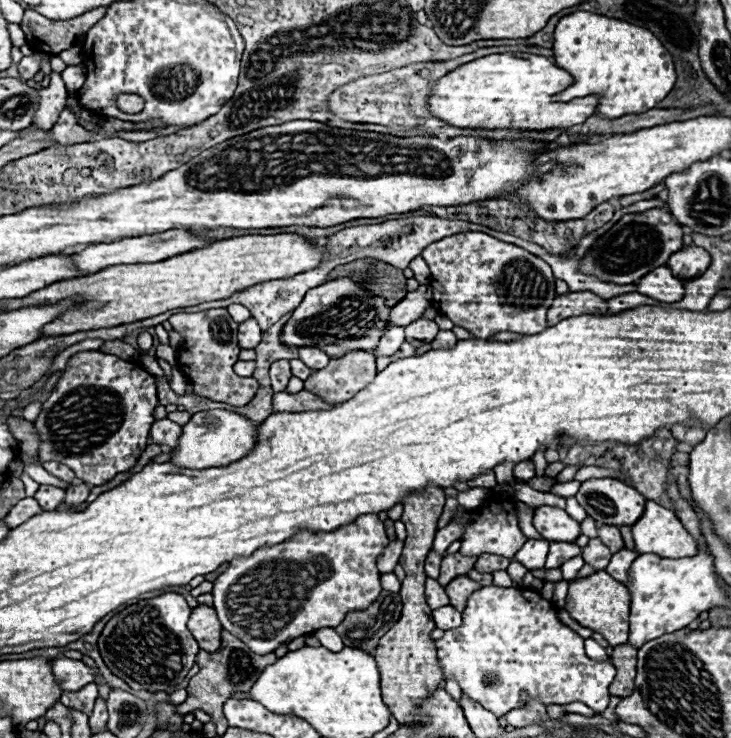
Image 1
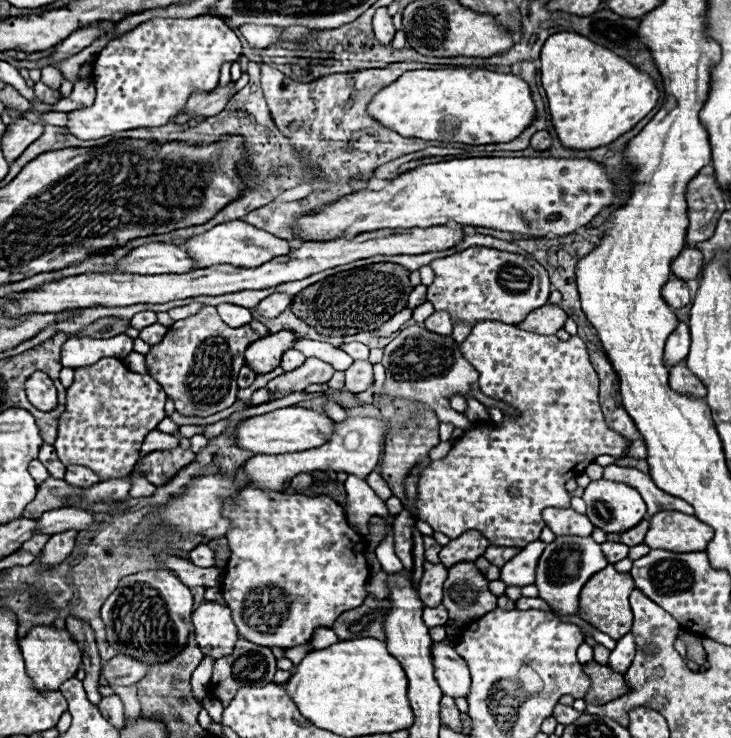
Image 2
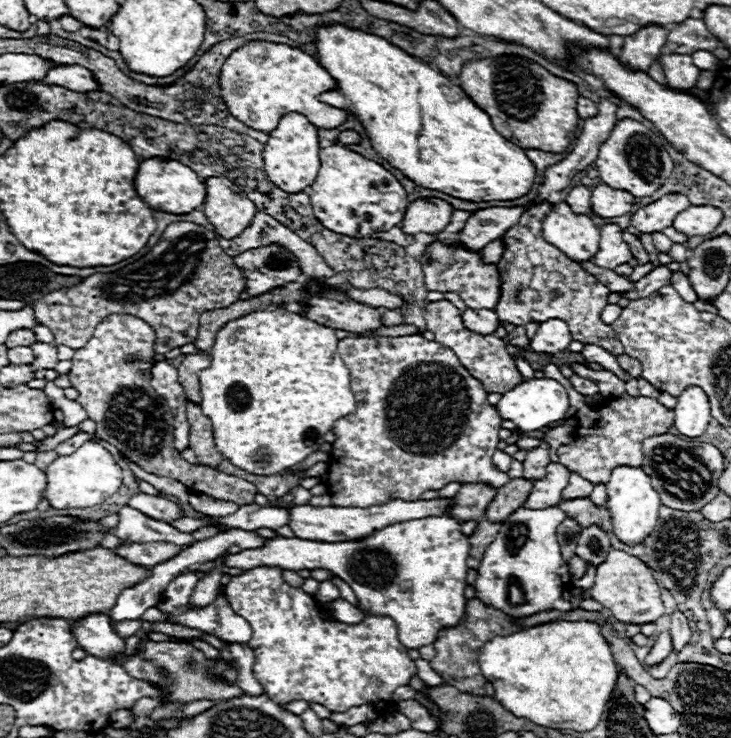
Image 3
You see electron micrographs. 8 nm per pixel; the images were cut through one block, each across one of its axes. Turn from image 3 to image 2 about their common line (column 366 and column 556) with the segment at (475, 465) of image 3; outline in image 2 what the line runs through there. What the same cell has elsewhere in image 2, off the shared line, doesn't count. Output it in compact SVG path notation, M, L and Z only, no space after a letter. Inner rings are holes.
M486 320L472 326L470 336L460 344L460 350L464 358L478 370L480 390L494 400L506 402L518 414L504 414L500 424L472 424L464 436L454 442L448 456L432 460L420 472L416 494L418 520L428 522L436 532L442 532L450 538L458 538L466 530L480 530L494 546L524 548L540 538L540 532L546 526L542 518L544 508L570 506L570 494L564 488L570 478L578 478L584 468L602 454L614 458L626 456L630 440L614 434L614 430L606 426L598 402L598 376L588 360L584 342L578 336L570 336L566 342L554 342L554 338L556 336L518 330L516 326L504 322Z

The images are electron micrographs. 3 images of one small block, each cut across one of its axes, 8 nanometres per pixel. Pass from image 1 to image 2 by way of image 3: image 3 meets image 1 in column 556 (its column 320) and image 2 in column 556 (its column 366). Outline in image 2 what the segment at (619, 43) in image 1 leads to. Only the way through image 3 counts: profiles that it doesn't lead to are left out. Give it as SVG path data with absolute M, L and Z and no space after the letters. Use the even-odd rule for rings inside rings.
M574 32L552 34L542 48L540 62L542 62L540 72L542 72L542 86L548 98L548 110L558 140L564 148L594 150L600 146L608 146L622 134L630 132L658 102L658 88L654 86L654 80L648 74L632 68L632 64L628 64L624 58L608 52L604 46L596 46L588 38L578 36Z

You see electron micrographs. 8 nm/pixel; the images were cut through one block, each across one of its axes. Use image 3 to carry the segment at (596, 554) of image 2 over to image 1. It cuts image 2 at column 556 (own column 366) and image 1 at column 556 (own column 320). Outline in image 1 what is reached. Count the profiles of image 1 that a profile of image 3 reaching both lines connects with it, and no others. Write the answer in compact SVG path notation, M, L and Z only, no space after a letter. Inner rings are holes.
M550 542L550 552L546 560L546 568L560 568L566 560L580 556L582 548L574 542Z

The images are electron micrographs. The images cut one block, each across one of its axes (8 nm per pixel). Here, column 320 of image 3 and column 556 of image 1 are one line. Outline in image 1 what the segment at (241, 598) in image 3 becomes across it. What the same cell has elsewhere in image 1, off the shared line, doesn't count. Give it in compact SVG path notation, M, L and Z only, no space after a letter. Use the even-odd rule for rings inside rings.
M484 586L470 594L462 612L462 624L454 630L446 630L444 636L436 640L436 648L446 680L452 674L464 694L480 702L498 718L508 714L508 710L520 708L522 690L528 694L528 698L536 698L544 706L584 702L596 712L602 712L610 700L608 686L616 676L612 662L596 662L584 654L584 638L558 620L554 604L544 600L540 594L522 588Z

